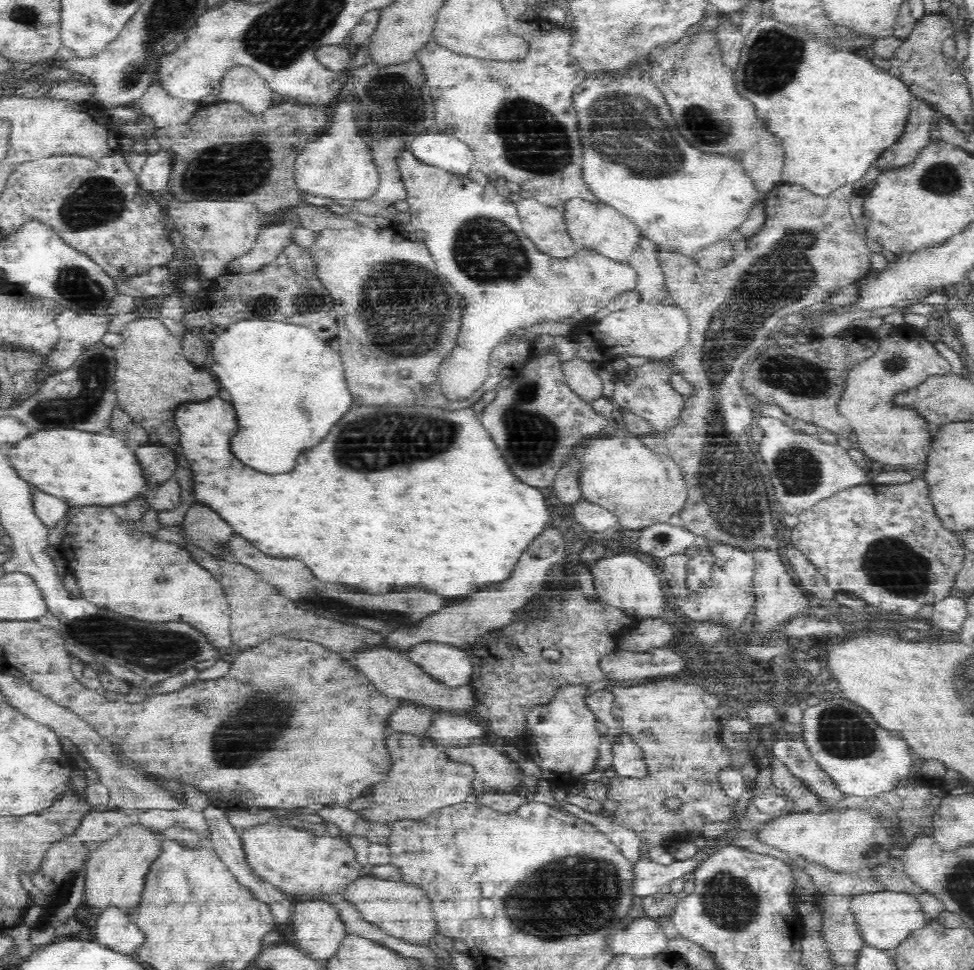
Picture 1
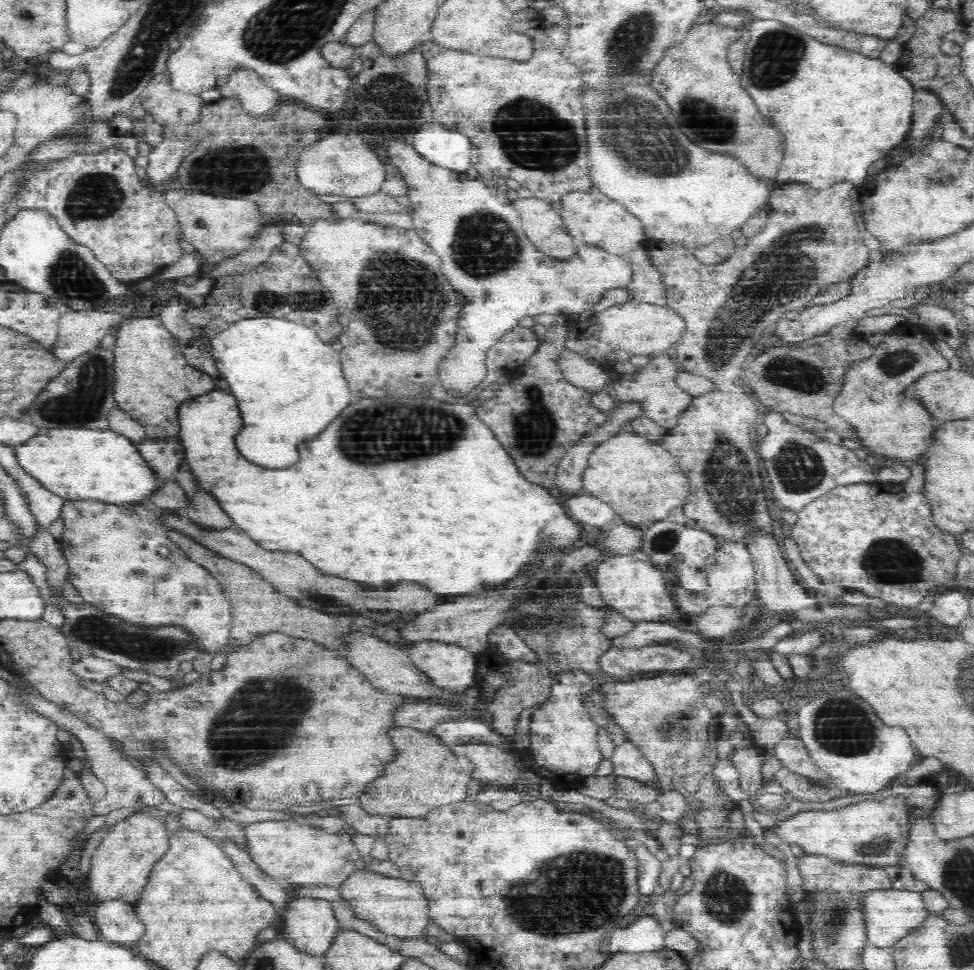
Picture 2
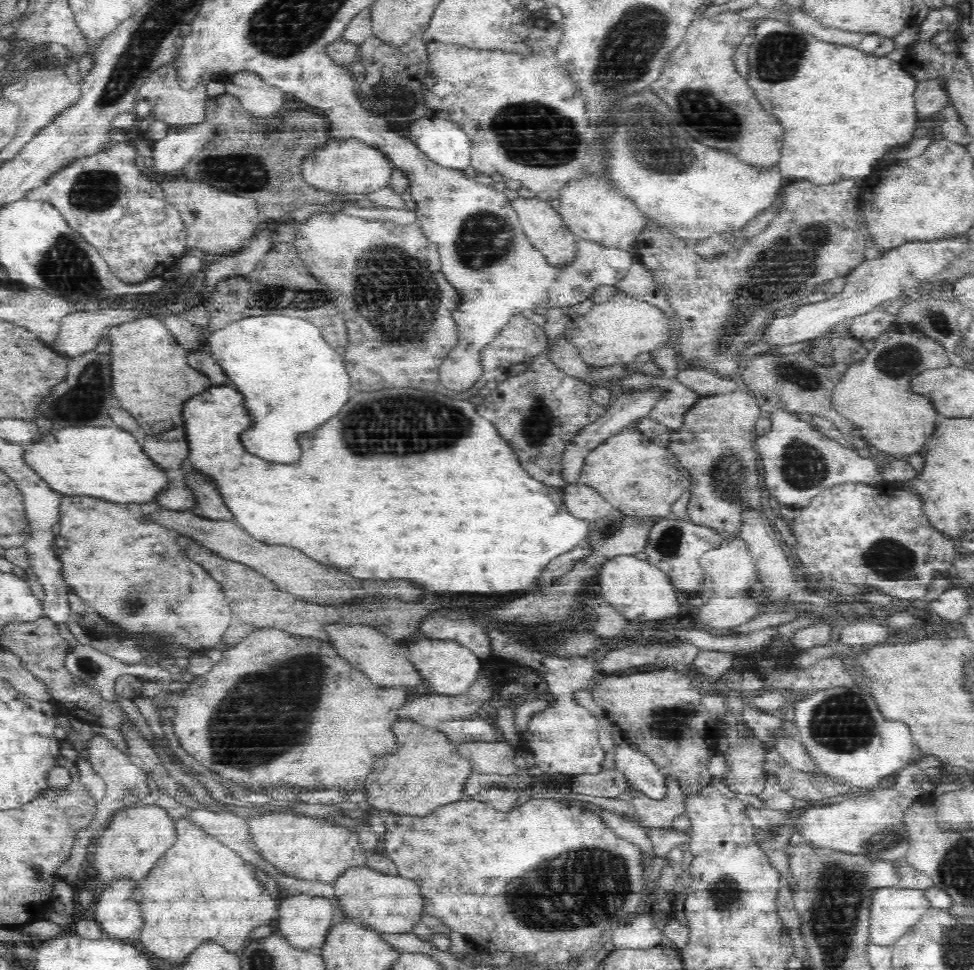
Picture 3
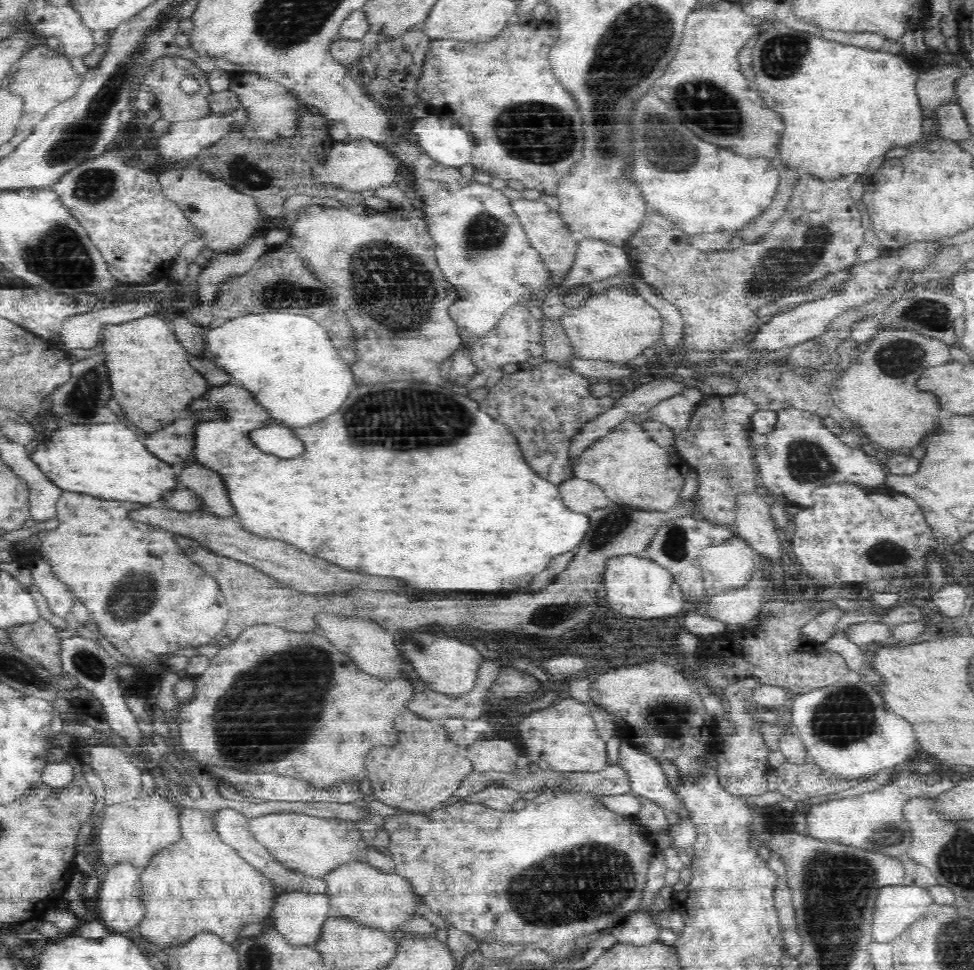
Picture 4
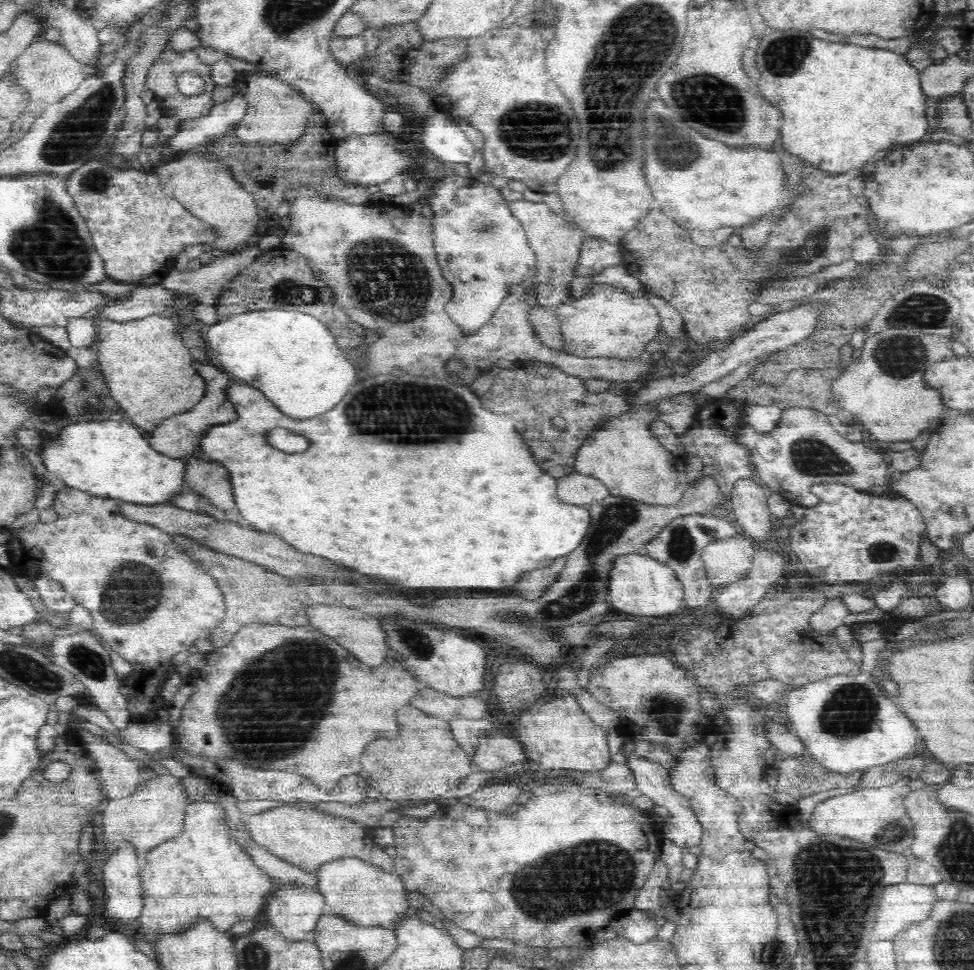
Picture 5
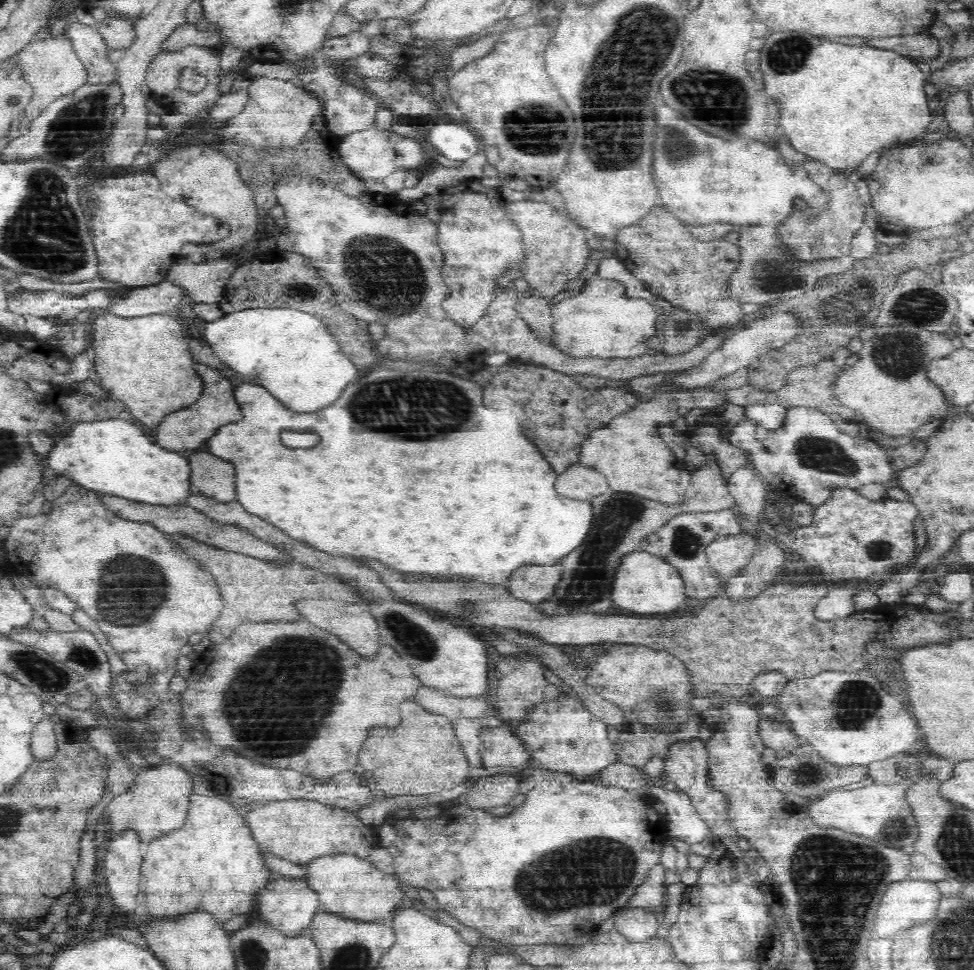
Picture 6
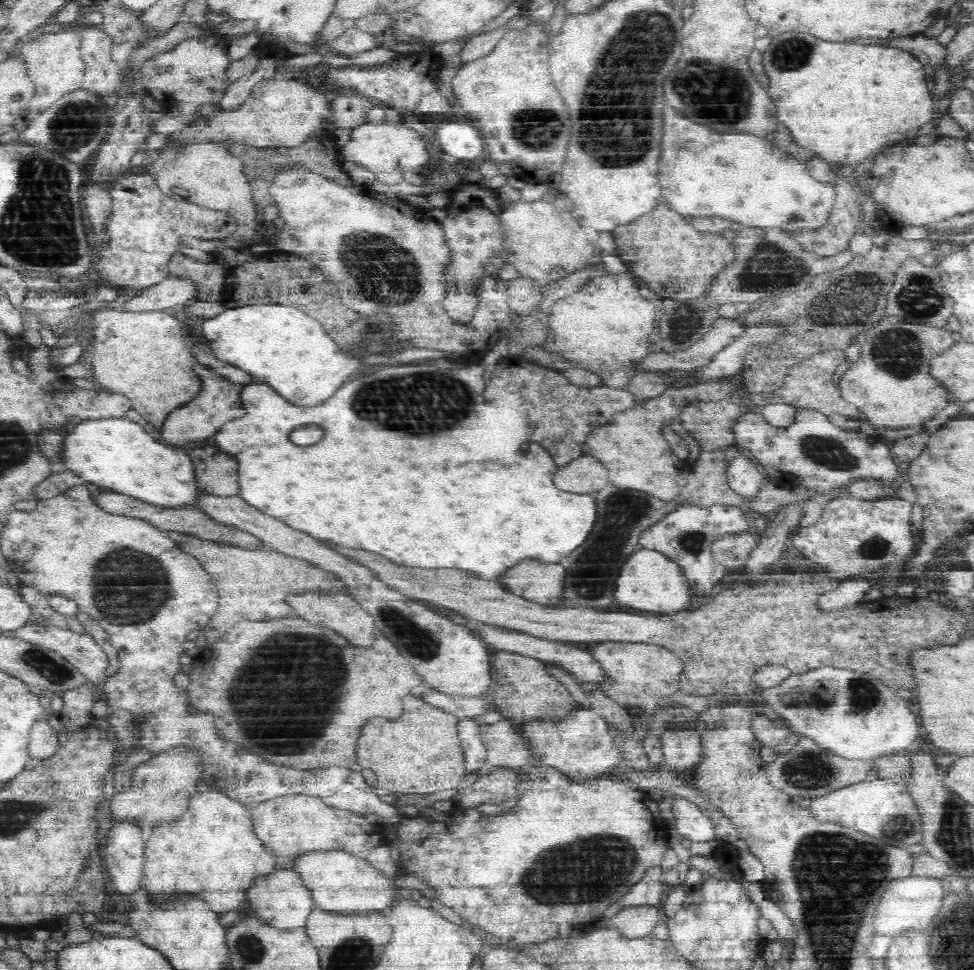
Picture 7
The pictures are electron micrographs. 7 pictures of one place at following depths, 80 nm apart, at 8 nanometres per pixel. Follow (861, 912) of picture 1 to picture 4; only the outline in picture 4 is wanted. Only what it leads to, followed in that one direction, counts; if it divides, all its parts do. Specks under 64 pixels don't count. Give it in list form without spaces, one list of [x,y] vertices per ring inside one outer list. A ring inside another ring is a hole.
[[[906,884],[882,888],[874,912],[874,940],[890,942],[898,934],[902,934],[914,920],[927,914],[930,904],[935,904],[928,889]]]

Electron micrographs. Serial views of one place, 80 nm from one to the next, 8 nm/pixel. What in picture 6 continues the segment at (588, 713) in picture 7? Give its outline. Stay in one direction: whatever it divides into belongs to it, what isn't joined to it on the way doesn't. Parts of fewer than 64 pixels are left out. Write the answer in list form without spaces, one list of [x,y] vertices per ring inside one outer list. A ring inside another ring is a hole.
[[[568,695],[562,703],[552,702],[536,707],[528,720],[520,722],[515,729],[515,735],[522,740],[526,750],[530,752],[531,759],[540,762],[543,768],[563,772],[576,781],[588,781],[598,776],[599,772],[602,772],[611,764],[619,762],[619,756],[614,750],[614,745],[608,738],[608,728],[606,726],[606,723],[600,717],[573,699],[573,695]]]

